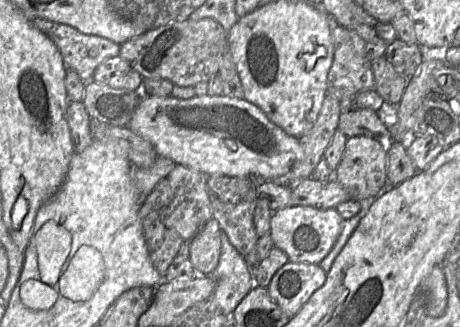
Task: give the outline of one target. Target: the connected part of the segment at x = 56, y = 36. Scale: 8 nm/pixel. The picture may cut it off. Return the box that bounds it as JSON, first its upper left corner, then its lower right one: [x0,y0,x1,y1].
[48,24,120,83]

